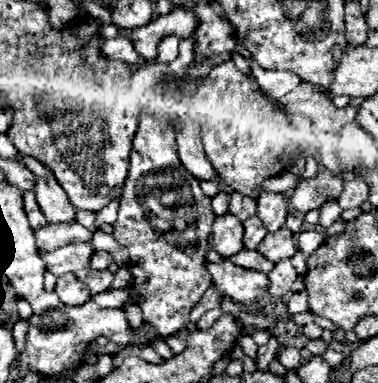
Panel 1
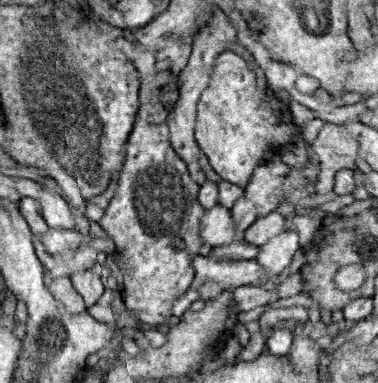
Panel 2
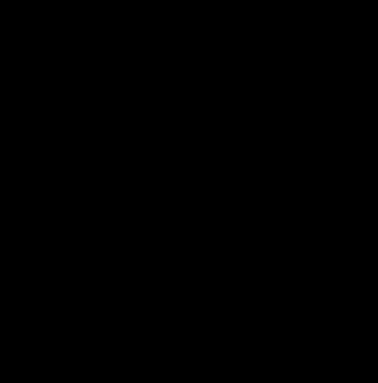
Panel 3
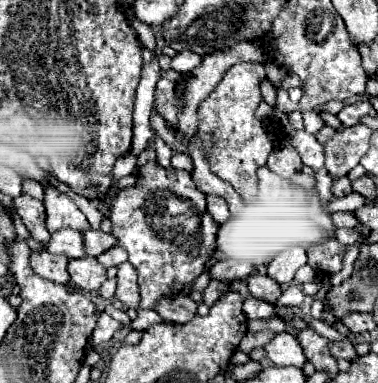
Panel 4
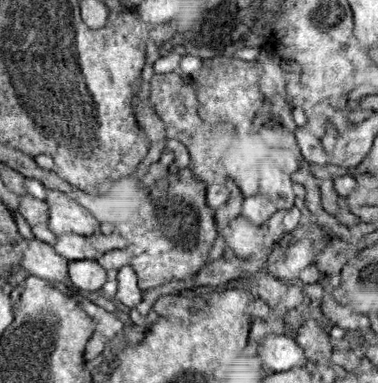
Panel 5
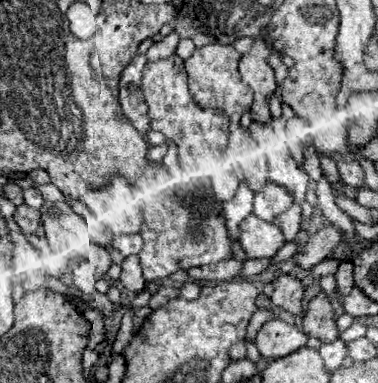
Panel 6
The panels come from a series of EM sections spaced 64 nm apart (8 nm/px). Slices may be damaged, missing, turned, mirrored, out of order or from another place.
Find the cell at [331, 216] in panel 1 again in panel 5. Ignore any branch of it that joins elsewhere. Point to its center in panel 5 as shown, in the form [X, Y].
[352, 149]

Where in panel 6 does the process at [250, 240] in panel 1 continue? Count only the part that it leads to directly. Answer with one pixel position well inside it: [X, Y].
[274, 199]

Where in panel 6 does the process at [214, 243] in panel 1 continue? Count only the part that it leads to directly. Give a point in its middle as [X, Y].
[260, 240]

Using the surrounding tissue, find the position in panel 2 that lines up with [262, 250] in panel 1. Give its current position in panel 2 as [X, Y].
[250, 236]

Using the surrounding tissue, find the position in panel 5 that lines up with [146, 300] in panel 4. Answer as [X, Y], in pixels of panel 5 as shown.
[148, 301]

